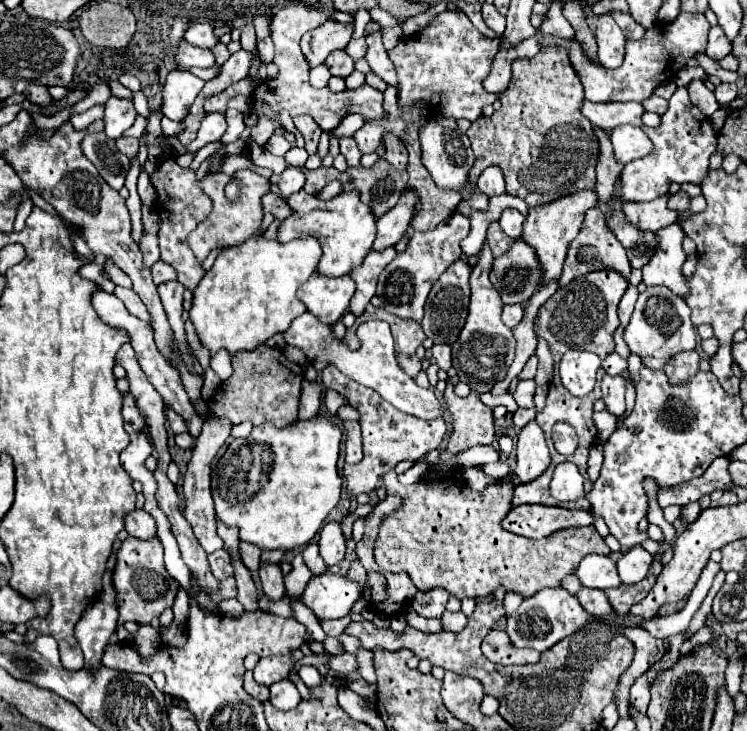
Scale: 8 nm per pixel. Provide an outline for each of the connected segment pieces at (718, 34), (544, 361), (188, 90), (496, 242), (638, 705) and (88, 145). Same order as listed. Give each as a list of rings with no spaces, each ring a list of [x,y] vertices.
[[[713,26],[709,32],[709,46],[707,46],[707,56],[713,60],[721,60],[723,56],[731,54],[731,42],[729,38],[725,38],[725,32],[721,30],[721,26]]]
[[[539,338],[537,358],[539,358],[539,368],[537,368],[535,382],[537,382],[539,386],[547,386],[549,380],[553,378],[553,358],[551,358],[551,352],[549,352],[547,342],[545,342],[543,338]]]
[[[173,70],[169,72],[165,86],[163,86],[163,100],[161,100],[161,112],[173,122],[181,122],[185,114],[189,114],[189,106],[201,92],[205,82],[191,72]]]
[[[491,222],[487,228],[487,244],[491,246],[493,256],[503,256],[509,250],[509,246],[513,244],[513,240],[501,230],[499,222]]]
[[[641,676],[631,688],[631,706],[641,712],[647,710],[647,702],[649,702],[649,686],[647,686],[647,678]]]
[[[89,132],[81,142],[81,150],[113,190],[123,188],[129,172],[129,158],[117,150],[115,140],[107,138],[105,132]]]

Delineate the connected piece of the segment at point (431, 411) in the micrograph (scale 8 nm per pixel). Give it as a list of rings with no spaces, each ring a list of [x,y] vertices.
[[[305,312],[299,318],[293,320],[291,328],[287,332],[283,332],[283,338],[289,346],[295,346],[299,350],[305,352],[307,360],[315,366],[315,368],[323,368],[327,364],[337,366],[339,372],[343,372],[347,378],[373,388],[383,400],[387,400],[389,404],[393,404],[395,408],[411,414],[411,416],[419,416],[419,418],[439,418],[443,416],[443,402],[435,396],[433,388],[419,388],[413,378],[409,374],[405,374],[401,370],[401,366],[395,360],[395,352],[393,352],[393,336],[389,330],[387,322],[381,320],[369,320],[365,324],[359,326],[359,340],[361,340],[361,348],[359,350],[349,350],[331,330],[331,326],[325,326],[323,322],[317,322],[317,318],[313,318],[313,314]]]

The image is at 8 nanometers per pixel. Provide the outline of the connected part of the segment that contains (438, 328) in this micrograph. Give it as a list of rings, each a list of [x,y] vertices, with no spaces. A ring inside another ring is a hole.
[[[463,260],[453,262],[445,274],[433,284],[433,290],[429,292],[429,298],[425,302],[425,316],[421,320],[423,332],[427,338],[431,338],[435,344],[453,344],[461,332],[461,326],[467,318],[467,306],[469,306],[469,266]]]

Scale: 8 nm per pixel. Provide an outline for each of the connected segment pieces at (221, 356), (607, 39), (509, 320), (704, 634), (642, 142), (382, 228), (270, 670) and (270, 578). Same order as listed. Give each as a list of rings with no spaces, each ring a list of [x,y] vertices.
[[[219,350],[217,354],[211,356],[211,368],[219,374],[221,380],[227,380],[233,370],[231,370],[231,354],[227,350]]]
[[[603,14],[597,20],[597,30],[595,30],[597,46],[599,46],[599,62],[601,66],[613,70],[623,64],[625,58],[625,36],[617,22],[611,18],[611,14]]]
[[[509,304],[503,306],[503,322],[507,328],[515,328],[523,318],[523,306],[521,304]]]
[[[708,627],[701,628],[691,638],[686,640],[680,648],[680,656],[688,654],[693,648],[705,645],[713,637],[713,631]]]
[[[637,126],[615,128],[611,132],[611,142],[615,150],[615,160],[621,164],[643,158],[645,154],[649,154],[649,150],[653,150],[653,142],[649,142],[649,136]]]
[[[407,190],[399,198],[399,202],[377,220],[377,238],[373,242],[373,250],[385,250],[401,240],[413,218],[415,202],[417,202],[417,194],[413,190]]]
[[[267,656],[257,662],[253,674],[259,684],[271,686],[275,682],[285,680],[295,664],[297,664],[297,660],[293,656]]]
[[[261,562],[259,568],[259,576],[261,576],[261,584],[263,584],[263,592],[265,596],[279,600],[283,598],[283,574],[279,564],[271,564],[271,562]]]

